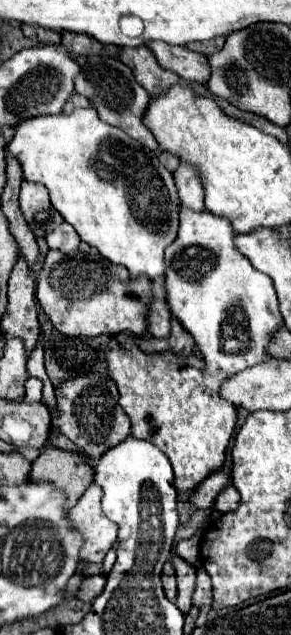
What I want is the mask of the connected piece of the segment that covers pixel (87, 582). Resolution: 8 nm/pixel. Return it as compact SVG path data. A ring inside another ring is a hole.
M93 575L93 577L85 577L79 591L77 591L77 599L81 601L93 601L105 585L105 577L103 575Z

